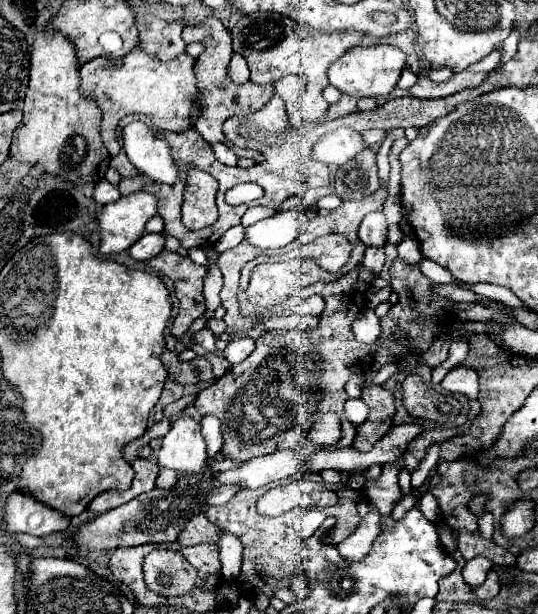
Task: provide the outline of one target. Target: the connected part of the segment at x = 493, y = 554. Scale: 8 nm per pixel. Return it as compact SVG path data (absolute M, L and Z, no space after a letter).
M458 530L458 552L464 556L464 560L472 560L474 556L486 556L498 566L514 566L516 556L498 546L492 540L484 540L480 532L468 532L468 530Z

